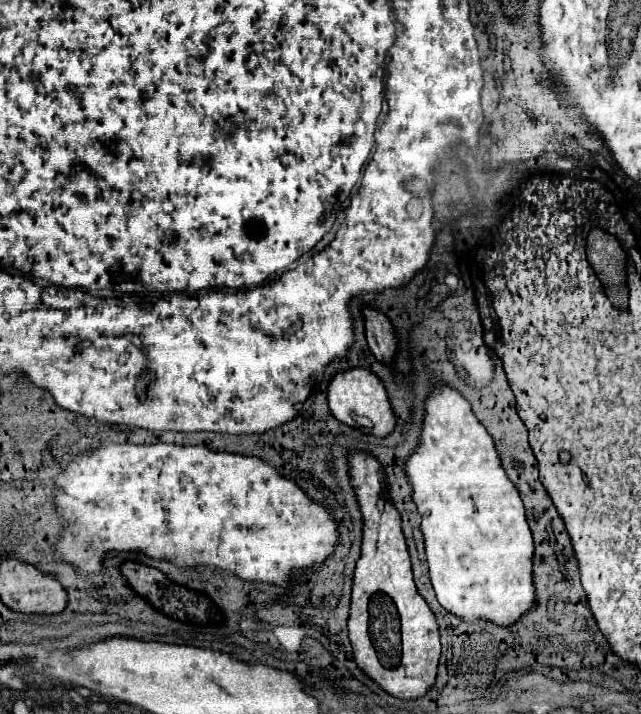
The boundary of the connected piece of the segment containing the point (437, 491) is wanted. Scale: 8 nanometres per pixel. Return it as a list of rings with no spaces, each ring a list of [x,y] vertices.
[[[437,384],[433,388],[433,394],[427,400],[427,414],[425,414],[425,422],[423,422],[423,432],[421,432],[421,444],[415,450],[415,454],[407,460],[407,476],[409,482],[413,486],[413,500],[419,508],[419,514],[423,518],[421,522],[421,532],[425,536],[425,550],[427,550],[427,562],[429,562],[429,576],[431,576],[431,584],[435,588],[437,600],[439,604],[451,612],[453,616],[461,618],[463,622],[493,622],[497,626],[511,626],[515,624],[525,612],[529,612],[533,606],[537,606],[537,596],[535,596],[535,586],[533,586],[533,554],[535,554],[535,544],[533,544],[533,534],[529,530],[527,524],[527,516],[525,516],[525,506],[523,500],[519,496],[517,486],[509,480],[509,476],[505,474],[503,466],[501,466],[501,458],[495,450],[495,442],[489,436],[489,432],[485,430],[485,426],[481,426],[481,422],[475,418],[471,404],[453,388]]]

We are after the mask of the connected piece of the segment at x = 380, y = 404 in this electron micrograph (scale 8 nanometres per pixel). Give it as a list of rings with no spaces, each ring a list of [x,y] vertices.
[[[353,368],[353,370],[337,374],[329,384],[327,398],[329,398],[331,414],[339,422],[343,422],[351,428],[357,428],[353,416],[367,416],[373,422],[373,430],[375,430],[373,436],[385,436],[385,434],[393,432],[393,426],[397,420],[393,418],[393,408],[389,406],[387,390],[385,390],[383,382],[377,378],[377,374],[373,374],[369,368]]]

